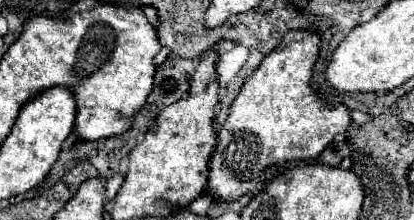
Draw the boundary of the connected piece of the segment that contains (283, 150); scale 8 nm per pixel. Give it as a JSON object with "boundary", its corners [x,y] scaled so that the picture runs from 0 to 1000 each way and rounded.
{"boundary":[[[700,136],[633,273],[628,309],[594,355],[527,600],[522,682],[507,727],[502,864],[517,900],[560,918],[599,864],[633,855],[633,791],[647,755],[691,727],[758,727],[812,609],[841,591],[845,500],[831,473],[768,445],[749,400],[768,236],[773,155],[763,136]]]}

